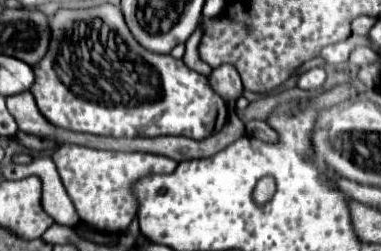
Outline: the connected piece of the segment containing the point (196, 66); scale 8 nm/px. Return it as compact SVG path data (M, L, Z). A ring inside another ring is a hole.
M198 27L199 29L195 29L193 31L193 35L187 39L187 51L185 51L185 57L183 57L183 61L193 69L193 71L197 71L197 73L201 73L201 75L211 75L211 67L207 65L207 63L203 63L201 59L199 59L199 55L197 55L197 45L199 45L199 41L201 41L201 37L203 37L203 29Z

